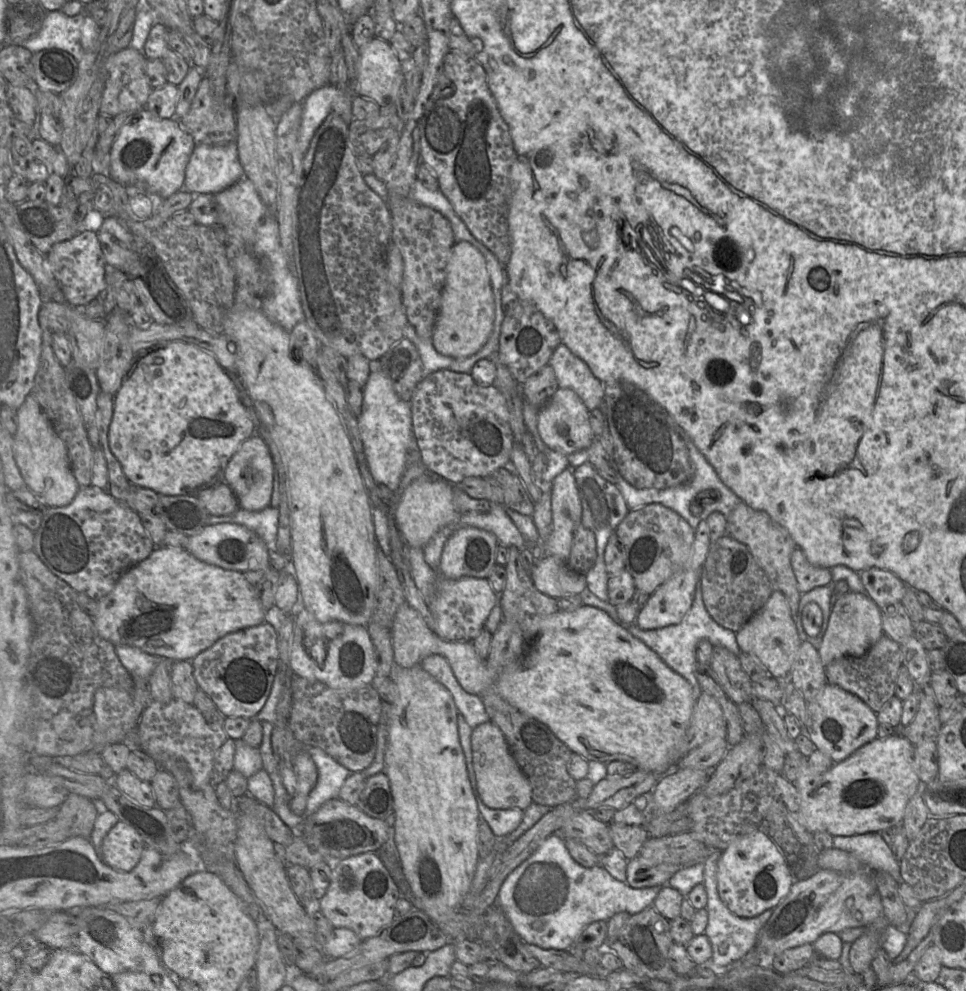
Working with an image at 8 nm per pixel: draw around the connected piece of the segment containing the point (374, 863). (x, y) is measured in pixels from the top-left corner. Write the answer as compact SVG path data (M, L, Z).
M362 853L332 863L331 882L318 910L334 928L352 930L362 941L375 937L395 918L400 890L377 853Z

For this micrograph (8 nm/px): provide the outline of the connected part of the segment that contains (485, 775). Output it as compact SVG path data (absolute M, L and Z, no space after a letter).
M491 721L475 727L471 734L472 764L479 795L492 809L526 810L532 803L532 789L513 757L501 730Z

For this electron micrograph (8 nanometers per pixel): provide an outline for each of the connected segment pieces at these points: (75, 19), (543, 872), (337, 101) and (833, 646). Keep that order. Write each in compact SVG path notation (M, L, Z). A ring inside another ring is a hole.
M60 10L46 12L46 17L38 34L21 43L20 45L32 53L37 53L47 49L63 50L72 55L75 60L79 62L84 55L84 51L80 42L82 25L84 23L84 18L86 17L84 10L72 17L65 15Z
M554 833L504 880L497 904L525 943L567 950L590 923L608 921L619 912L637 914L652 906L660 886L632 888L613 878L600 864L585 868L569 854L565 839Z
M332 84L314 90L303 101L303 111L298 134L298 147L305 154L317 129L333 111L349 124L353 119L350 88L337 88Z
M849 591L833 604L827 629L818 648L823 665L843 656L863 656L883 635L881 610L869 595Z

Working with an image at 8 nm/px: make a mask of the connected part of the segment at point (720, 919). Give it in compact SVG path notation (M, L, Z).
M722 851L712 852L704 861L704 879L703 885L707 894L706 910L708 913L708 922L704 934L708 937L712 947L712 957L700 967L711 969L715 974L722 974L729 968L726 968L733 962L743 957L747 952L753 949L757 942L757 936L763 926L770 918L773 909L768 909L758 916L752 918L741 918L734 915L719 897L717 889L717 863Z

